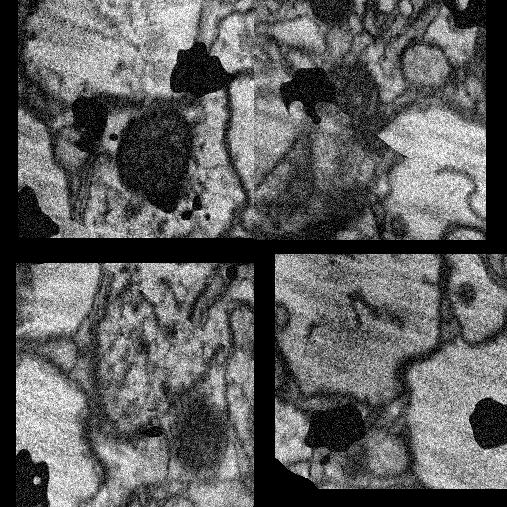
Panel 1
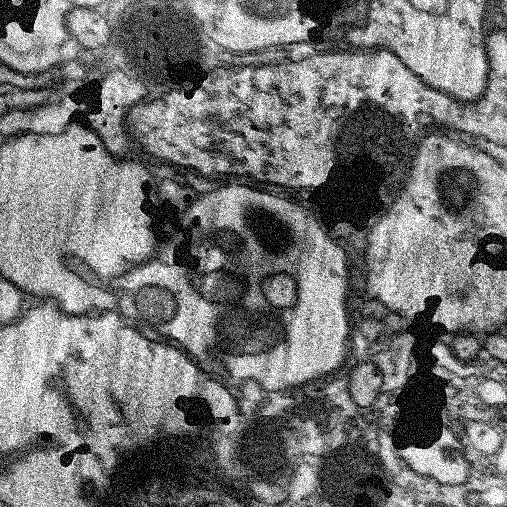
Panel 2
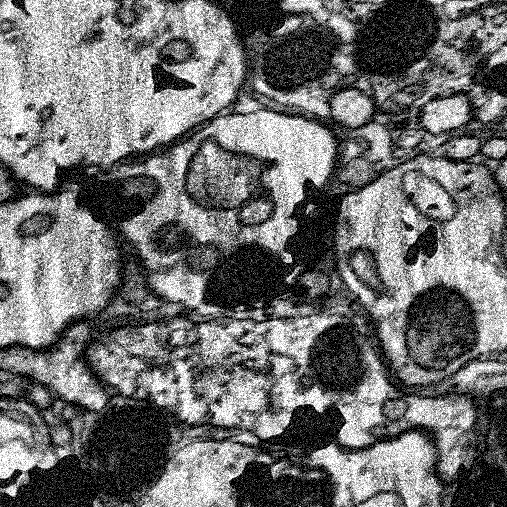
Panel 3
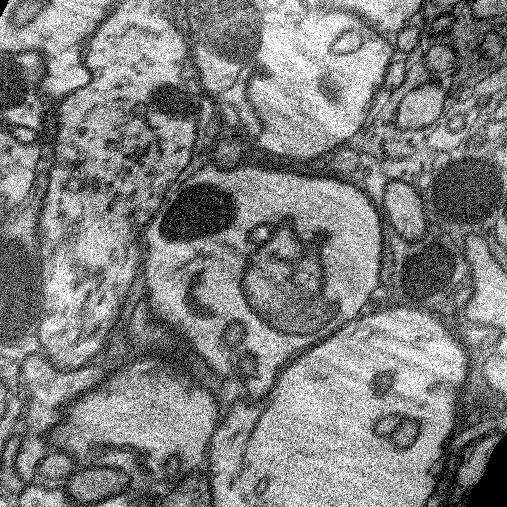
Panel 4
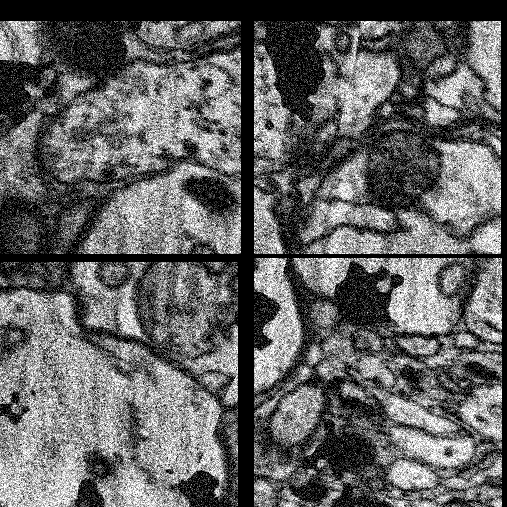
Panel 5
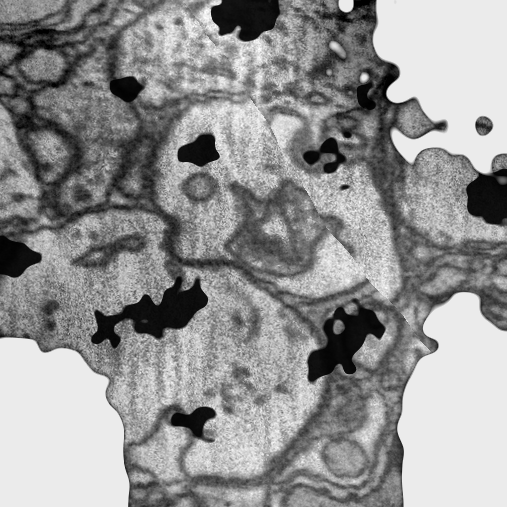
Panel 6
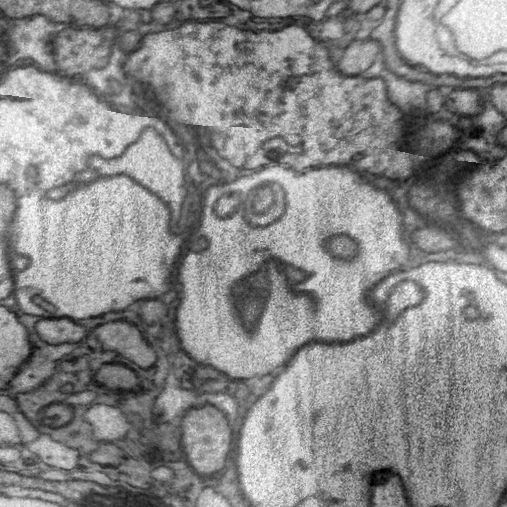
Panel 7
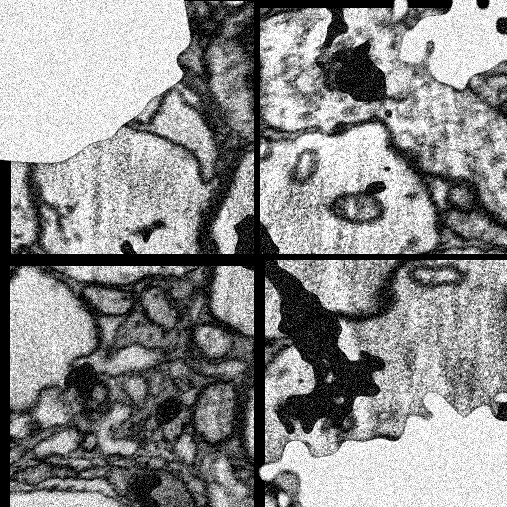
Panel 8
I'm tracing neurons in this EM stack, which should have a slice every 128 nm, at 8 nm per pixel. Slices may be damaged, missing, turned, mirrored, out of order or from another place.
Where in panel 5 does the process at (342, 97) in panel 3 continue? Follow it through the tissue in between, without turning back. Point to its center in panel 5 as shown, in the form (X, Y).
(296, 416)

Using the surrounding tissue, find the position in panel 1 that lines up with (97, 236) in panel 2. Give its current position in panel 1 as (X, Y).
(505, 376)

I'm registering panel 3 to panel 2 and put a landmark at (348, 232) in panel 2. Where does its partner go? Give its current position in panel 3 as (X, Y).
(325, 272)

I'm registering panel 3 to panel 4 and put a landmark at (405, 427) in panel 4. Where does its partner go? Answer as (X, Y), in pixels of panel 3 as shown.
(134, 0)

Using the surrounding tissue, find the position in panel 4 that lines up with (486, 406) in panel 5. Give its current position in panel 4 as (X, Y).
(479, 47)

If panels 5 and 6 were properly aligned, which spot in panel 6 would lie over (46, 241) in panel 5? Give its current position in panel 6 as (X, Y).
(131, 150)

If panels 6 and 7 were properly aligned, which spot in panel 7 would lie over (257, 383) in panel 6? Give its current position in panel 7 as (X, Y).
(305, 460)

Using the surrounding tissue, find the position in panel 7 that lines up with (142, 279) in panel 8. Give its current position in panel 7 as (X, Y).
(108, 316)

